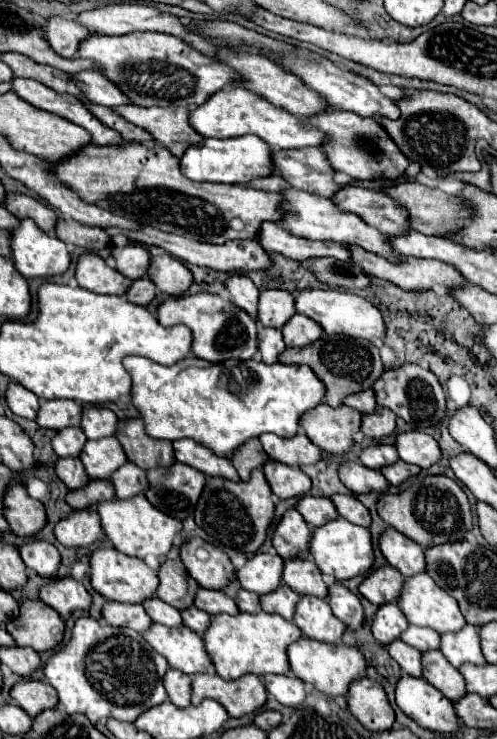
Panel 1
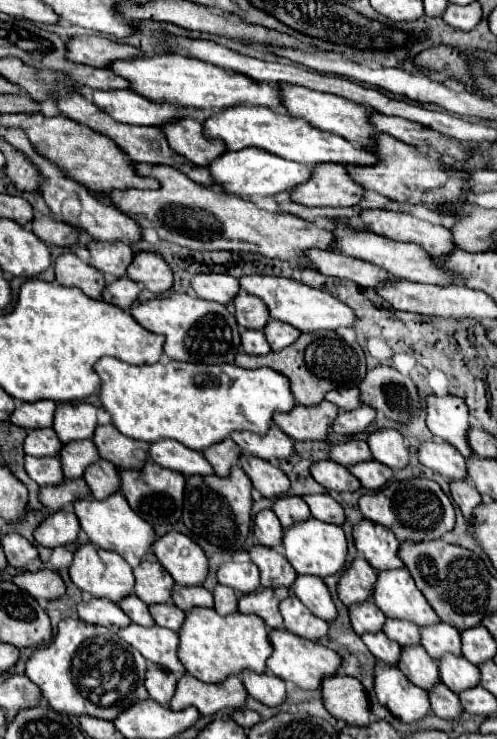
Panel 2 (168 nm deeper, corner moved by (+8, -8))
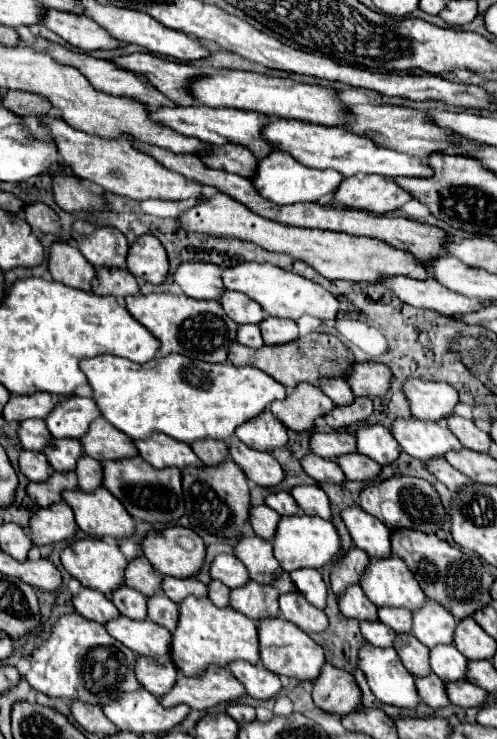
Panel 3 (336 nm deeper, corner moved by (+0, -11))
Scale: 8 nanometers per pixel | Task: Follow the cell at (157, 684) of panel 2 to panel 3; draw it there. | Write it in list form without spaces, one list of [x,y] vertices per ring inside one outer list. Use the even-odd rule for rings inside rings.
[[[136,656],[136,678],[154,696],[164,696],[176,684],[176,666],[172,662],[160,664],[154,658]]]

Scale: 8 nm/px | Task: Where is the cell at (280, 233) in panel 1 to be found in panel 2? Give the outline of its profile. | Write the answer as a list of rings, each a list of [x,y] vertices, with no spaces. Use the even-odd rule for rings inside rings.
[[[308,249],[308,261],[312,261],[312,269],[338,279],[354,281],[362,287],[376,287],[380,281],[396,279],[384,269],[366,263],[356,257],[348,257],[336,251],[324,251],[324,249]]]

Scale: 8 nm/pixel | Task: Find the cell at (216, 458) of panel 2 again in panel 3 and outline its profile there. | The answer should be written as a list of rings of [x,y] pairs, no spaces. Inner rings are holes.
[[[198,440],[190,448],[206,466],[216,466],[228,456],[228,444],[222,440]]]

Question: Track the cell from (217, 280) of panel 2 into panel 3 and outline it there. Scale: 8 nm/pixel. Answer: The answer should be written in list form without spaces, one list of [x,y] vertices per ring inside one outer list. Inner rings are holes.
[[[188,262],[180,264],[172,274],[180,290],[198,300],[216,300],[224,292],[222,270],[216,264],[208,262]]]

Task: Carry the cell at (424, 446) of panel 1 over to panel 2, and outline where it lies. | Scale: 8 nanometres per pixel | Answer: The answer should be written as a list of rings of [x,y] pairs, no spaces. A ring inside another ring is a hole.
[[[382,429],[370,433],[368,445],[374,459],[392,469],[404,469],[410,465],[410,451],[404,443],[404,437],[396,429]]]

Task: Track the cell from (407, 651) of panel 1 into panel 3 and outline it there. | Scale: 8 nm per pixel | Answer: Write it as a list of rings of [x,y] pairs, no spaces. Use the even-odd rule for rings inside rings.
[[[360,622],[360,630],[366,642],[380,646],[380,648],[388,648],[392,646],[396,632],[392,632],[392,628],[388,628],[386,624],[380,622]]]

